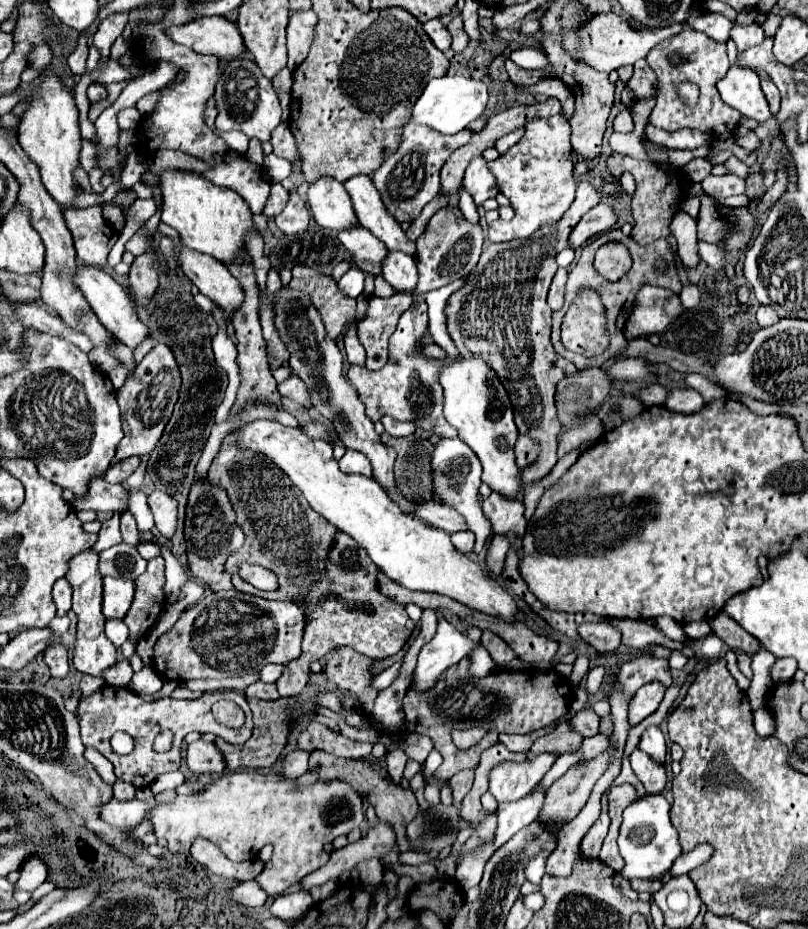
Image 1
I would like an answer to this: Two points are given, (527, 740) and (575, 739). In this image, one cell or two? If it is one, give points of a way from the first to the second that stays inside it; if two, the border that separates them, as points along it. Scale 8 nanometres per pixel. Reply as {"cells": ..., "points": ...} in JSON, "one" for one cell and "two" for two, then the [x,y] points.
{"cells":"two","points":[[527,753],[536,739],[539,739],[542,735],[552,733],[563,722]]}

